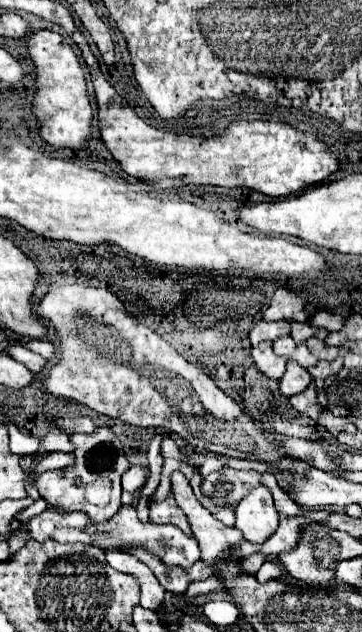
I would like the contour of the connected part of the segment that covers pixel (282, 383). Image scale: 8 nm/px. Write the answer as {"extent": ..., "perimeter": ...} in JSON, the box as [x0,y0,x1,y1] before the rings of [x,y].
{"extent":[279,360,311,398],"perimeter":[[[289,360],[287,362],[287,370],[283,374],[283,378],[279,380],[279,390],[285,398],[291,398],[293,394],[303,392],[311,382],[311,376],[305,368],[301,368],[297,362]]]}

